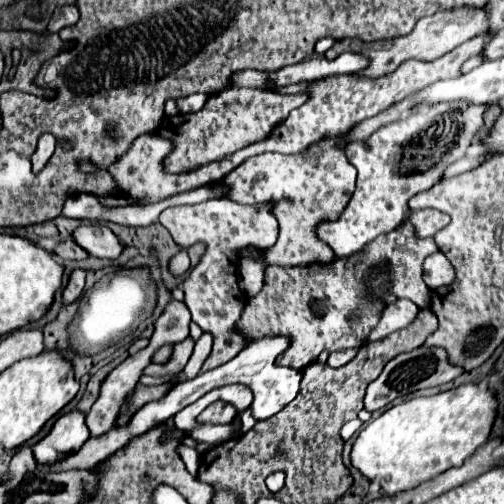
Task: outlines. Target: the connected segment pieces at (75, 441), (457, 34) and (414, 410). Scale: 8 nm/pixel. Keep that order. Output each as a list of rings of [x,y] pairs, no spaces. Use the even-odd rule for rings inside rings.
[[[71,410],[57,418],[49,434],[33,446],[35,460],[39,464],[51,464],[67,458],[69,452],[79,450],[89,440],[85,414]]]
[[[461,6],[461,8],[453,8],[447,12],[437,12],[433,16],[421,18],[415,26],[415,30],[407,36],[399,36],[399,38],[391,38],[391,40],[379,40],[379,42],[369,42],[363,44],[363,40],[337,40],[331,50],[325,52],[325,58],[333,60],[343,54],[343,52],[359,52],[363,56],[367,56],[371,60],[369,68],[365,68],[361,74],[363,76],[371,76],[371,78],[379,78],[385,74],[391,74],[393,70],[399,68],[399,64],[403,64],[405,60],[435,60],[439,56],[443,56],[445,52],[451,52],[453,48],[457,48],[459,44],[471,40],[473,36],[483,36],[489,32],[489,22],[487,22],[487,10],[485,8],[469,8],[469,6]]]
[[[463,384],[435,396],[411,398],[389,408],[359,432],[351,450],[351,464],[369,482],[379,480],[387,496],[395,496],[397,492],[433,480],[433,476],[453,466],[461,466],[487,442],[495,414],[497,402],[493,392],[477,384]]]

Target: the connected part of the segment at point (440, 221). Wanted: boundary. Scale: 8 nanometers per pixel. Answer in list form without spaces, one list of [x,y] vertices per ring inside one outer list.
[[[425,208],[425,210],[415,210],[409,214],[409,222],[415,226],[417,236],[425,238],[425,236],[435,236],[443,226],[449,224],[449,214],[439,212],[435,208]]]

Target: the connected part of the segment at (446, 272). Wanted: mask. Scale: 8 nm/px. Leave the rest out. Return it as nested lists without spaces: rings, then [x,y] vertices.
[[[431,254],[425,258],[425,264],[423,264],[423,282],[431,288],[431,290],[437,290],[441,286],[447,286],[451,284],[455,278],[455,270],[451,266],[451,262],[441,254]]]

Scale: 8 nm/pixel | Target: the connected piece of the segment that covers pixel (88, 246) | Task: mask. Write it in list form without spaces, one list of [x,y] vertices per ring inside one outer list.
[[[87,224],[75,228],[73,240],[93,258],[119,258],[123,250],[123,244],[119,244],[115,234],[101,224]]]

